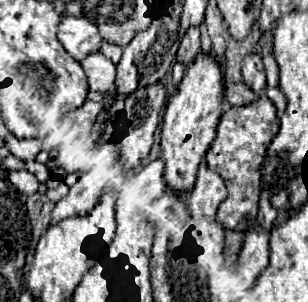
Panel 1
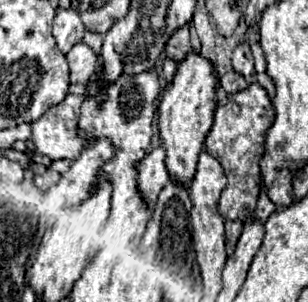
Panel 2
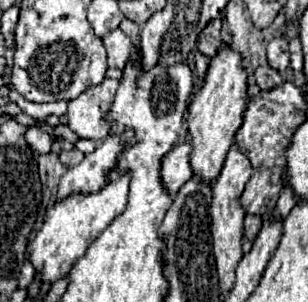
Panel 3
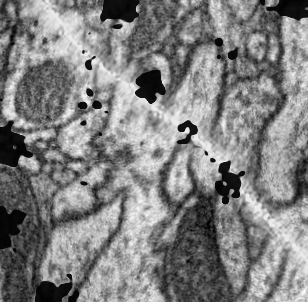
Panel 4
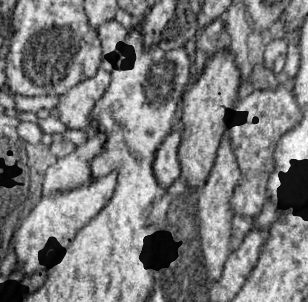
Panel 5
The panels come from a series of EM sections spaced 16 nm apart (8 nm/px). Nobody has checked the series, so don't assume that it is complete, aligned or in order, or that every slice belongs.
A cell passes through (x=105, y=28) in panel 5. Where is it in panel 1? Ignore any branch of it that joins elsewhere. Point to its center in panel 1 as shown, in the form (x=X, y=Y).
(x=102, y=71)

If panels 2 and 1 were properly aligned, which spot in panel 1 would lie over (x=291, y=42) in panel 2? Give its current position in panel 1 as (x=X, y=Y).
(x=306, y=55)

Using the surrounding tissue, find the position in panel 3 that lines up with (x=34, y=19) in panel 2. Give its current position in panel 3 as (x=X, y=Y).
(x=69, y=3)

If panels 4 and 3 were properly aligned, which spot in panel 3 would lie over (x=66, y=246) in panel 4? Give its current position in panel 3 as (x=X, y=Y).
(x=66, y=223)

